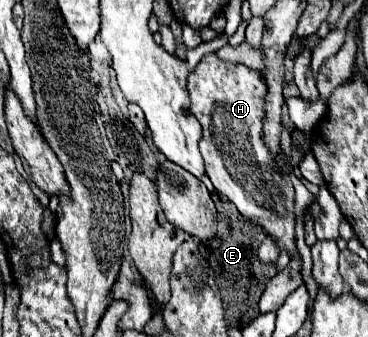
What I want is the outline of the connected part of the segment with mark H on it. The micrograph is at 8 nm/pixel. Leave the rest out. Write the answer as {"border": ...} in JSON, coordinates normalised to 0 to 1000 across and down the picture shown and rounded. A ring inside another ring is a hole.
{"border":[[[560,160],[543,190],[511,226],[516,326],[549,368],[543,451],[560,481],[560,516],[582,558],[609,576],[647,629],[685,653],[745,712],[755,748],[783,748],[788,772],[810,760],[804,736],[804,629],[799,629],[799,552],[788,534],[788,499],[804,499],[826,457],[842,445],[842,398],[826,398],[826,427],[788,427],[788,457],[761,451],[761,516],[739,499],[739,463],[728,463],[717,421],[707,415],[707,380],[717,368],[717,243],[696,208],[663,190],[603,184],[587,160]]]}

